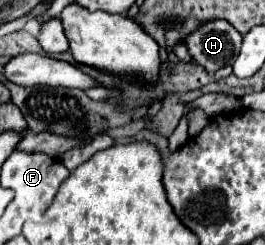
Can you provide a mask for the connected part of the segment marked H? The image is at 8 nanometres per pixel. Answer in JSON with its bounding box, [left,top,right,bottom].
[187,22,241,74]

